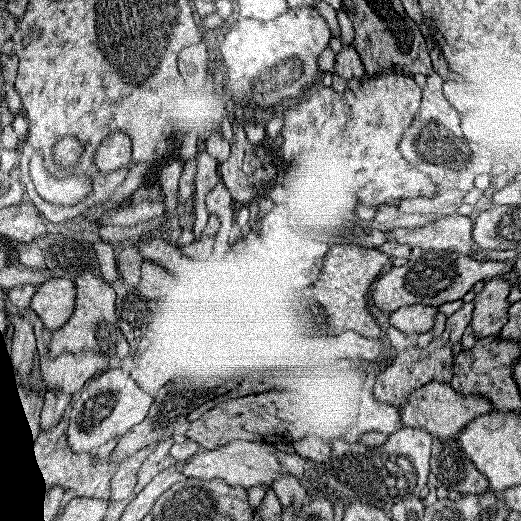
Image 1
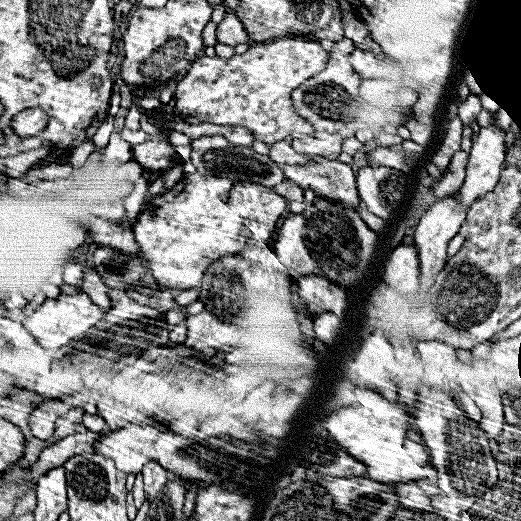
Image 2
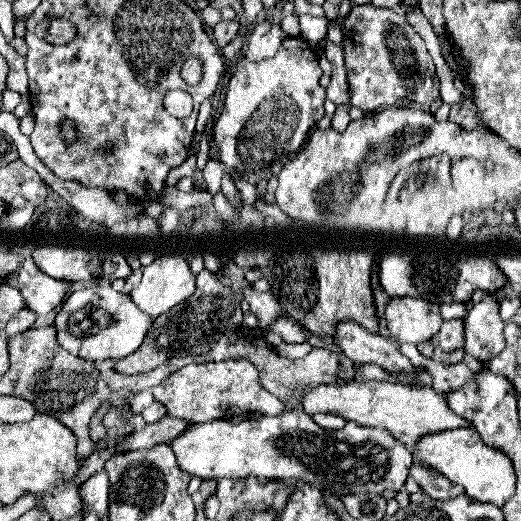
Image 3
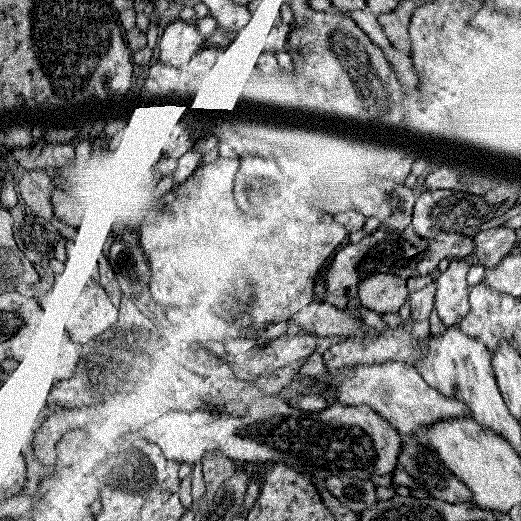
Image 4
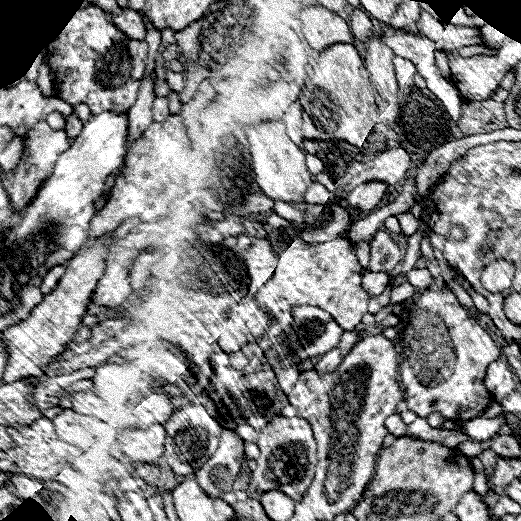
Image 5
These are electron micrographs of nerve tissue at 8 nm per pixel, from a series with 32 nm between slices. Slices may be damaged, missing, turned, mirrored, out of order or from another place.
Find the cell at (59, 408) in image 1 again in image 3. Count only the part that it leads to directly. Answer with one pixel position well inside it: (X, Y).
(23, 322)

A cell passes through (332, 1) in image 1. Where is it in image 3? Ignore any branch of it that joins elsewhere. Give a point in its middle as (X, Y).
(314, 29)

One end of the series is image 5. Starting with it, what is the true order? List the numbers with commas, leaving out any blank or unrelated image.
5, 3, 4, 2, 1

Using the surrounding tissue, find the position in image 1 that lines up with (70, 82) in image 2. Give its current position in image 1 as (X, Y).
(143, 89)

